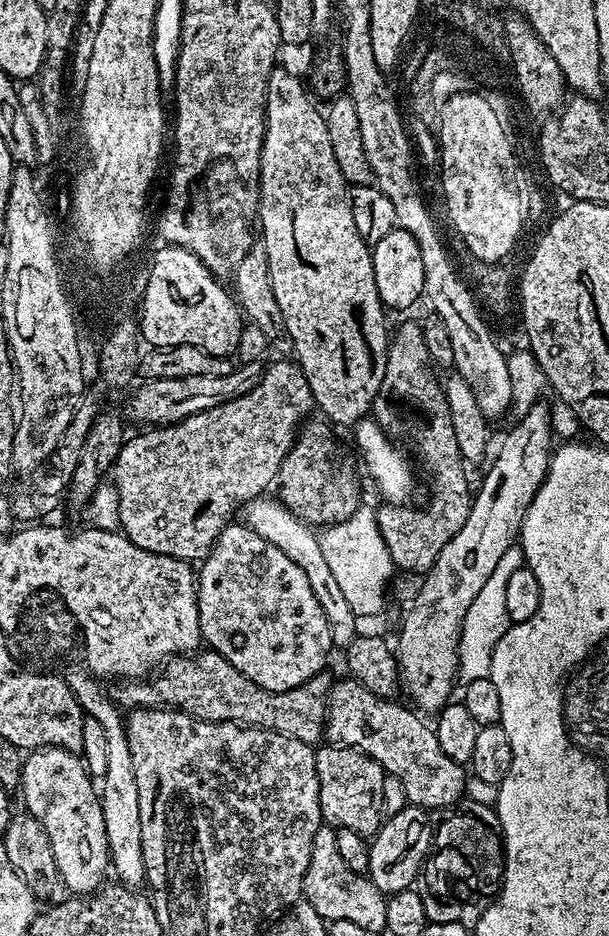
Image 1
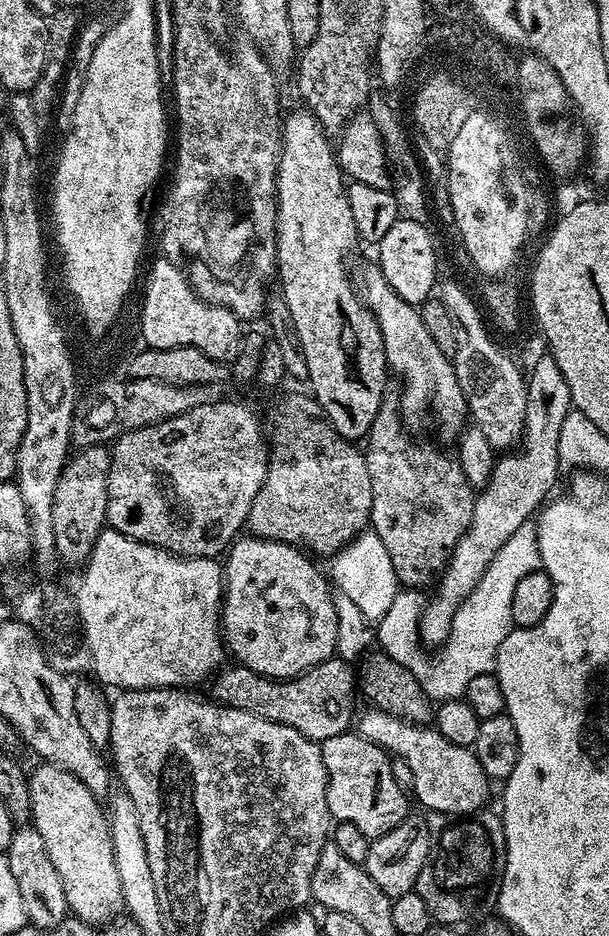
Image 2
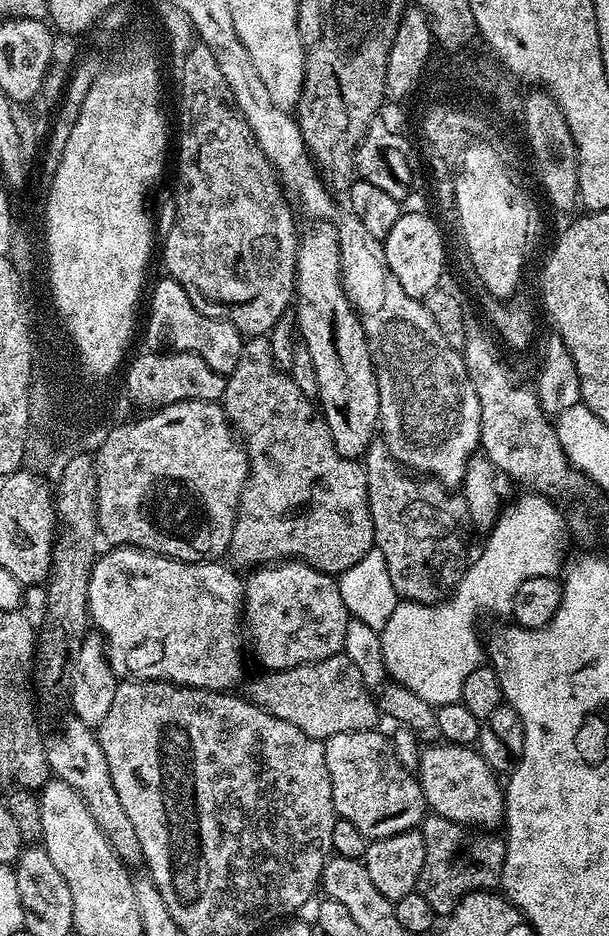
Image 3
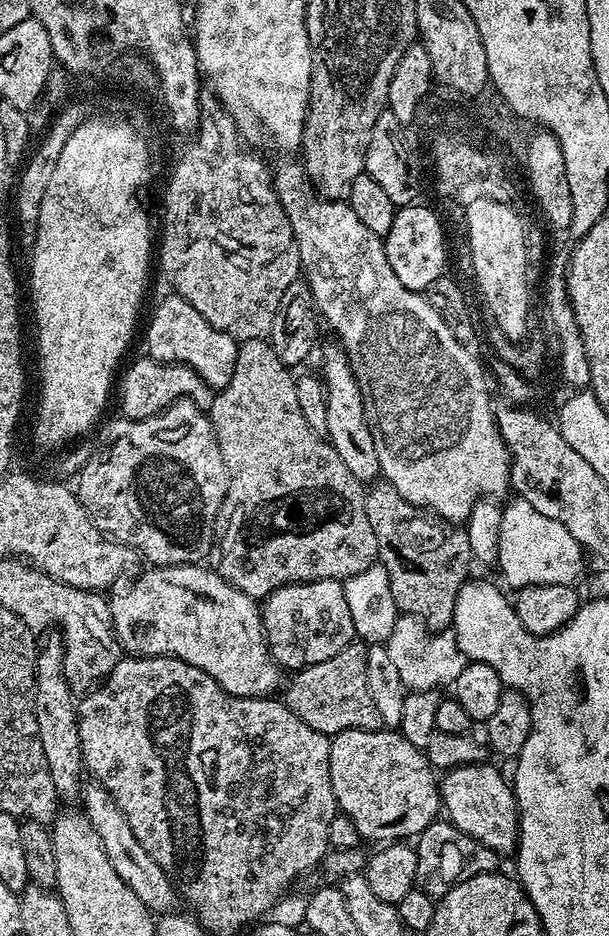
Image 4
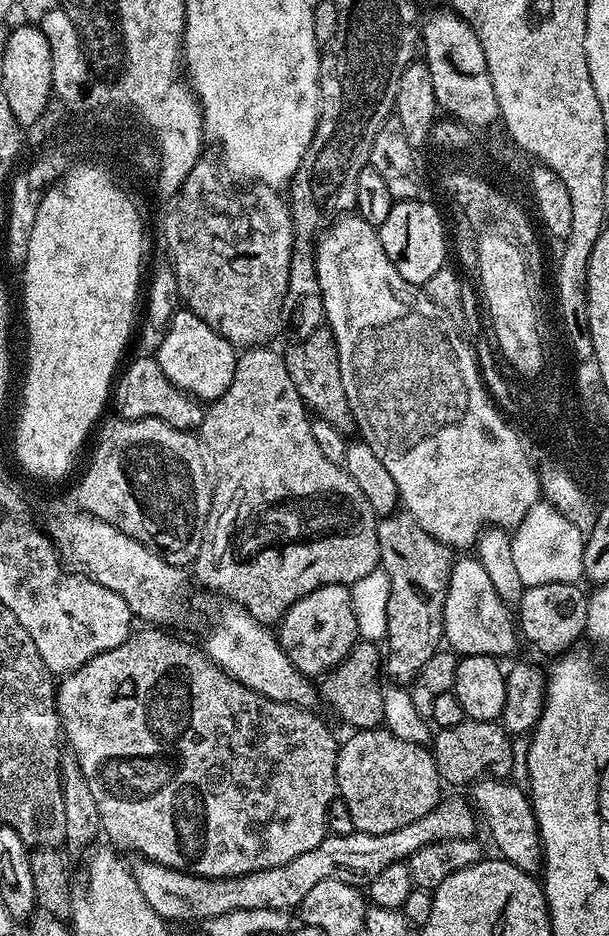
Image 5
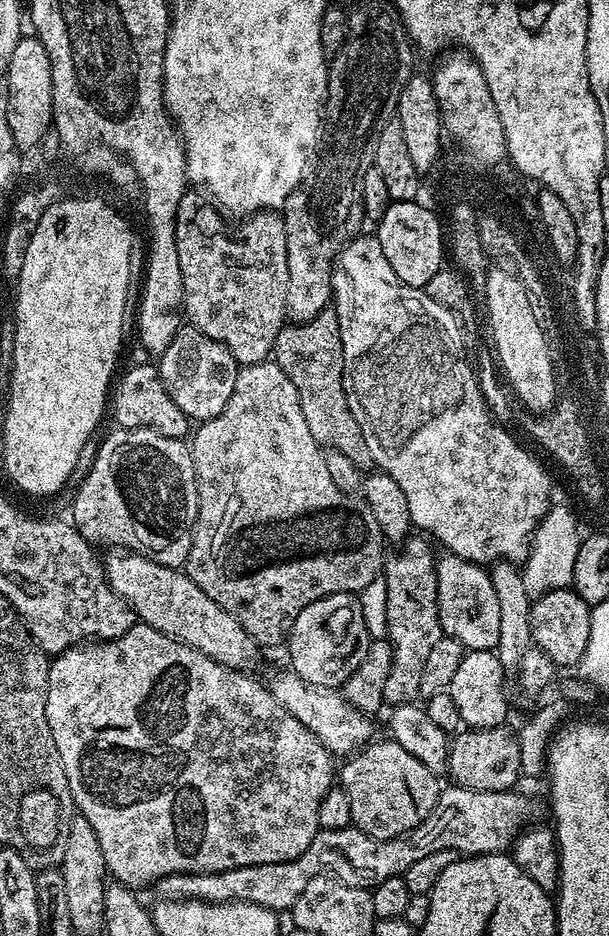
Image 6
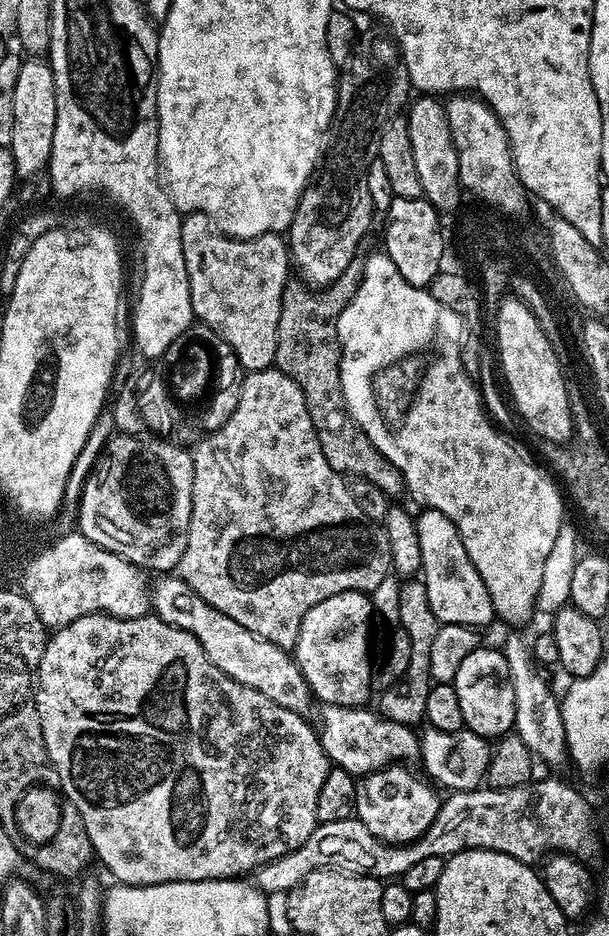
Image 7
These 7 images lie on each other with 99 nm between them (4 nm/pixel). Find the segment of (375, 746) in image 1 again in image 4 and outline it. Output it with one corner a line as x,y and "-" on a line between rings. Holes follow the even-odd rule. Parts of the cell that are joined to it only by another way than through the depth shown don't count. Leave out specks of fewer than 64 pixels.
488,763
447,769
439,781
440,803
455,828
490,846
490,850
501,857
511,857
520,843
520,808
516,804
516,789
509,777
507,780
494,765

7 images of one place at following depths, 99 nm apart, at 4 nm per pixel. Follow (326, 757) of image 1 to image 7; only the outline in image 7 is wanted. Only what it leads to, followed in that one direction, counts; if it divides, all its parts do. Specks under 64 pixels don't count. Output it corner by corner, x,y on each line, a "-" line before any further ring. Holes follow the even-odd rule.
411,767
380,768
377,772
368,773
356,786
355,819
363,822
366,830
370,830
370,834
374,834
380,840
385,840
388,844
409,844
410,841
417,840
430,826
430,822
434,822
442,803
441,797
436,797
437,789
423,775
415,776
408,768

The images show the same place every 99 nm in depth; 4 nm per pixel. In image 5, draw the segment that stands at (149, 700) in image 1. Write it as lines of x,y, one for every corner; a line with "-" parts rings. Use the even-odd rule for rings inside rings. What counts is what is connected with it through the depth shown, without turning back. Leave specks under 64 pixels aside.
361,639
338,667
323,677
318,692
330,707
356,730
379,728
384,723
384,693
382,689
382,652
375,643

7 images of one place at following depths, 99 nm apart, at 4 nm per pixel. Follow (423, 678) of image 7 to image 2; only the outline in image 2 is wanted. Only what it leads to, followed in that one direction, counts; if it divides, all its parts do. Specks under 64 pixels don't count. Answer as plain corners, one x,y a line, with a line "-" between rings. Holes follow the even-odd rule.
385,395
380,404
380,412
374,418
366,437
364,461
372,483
372,518
371,531
382,540
389,551
394,574
401,585
412,590
420,590
423,584
431,585
439,577
452,557
453,550
472,521
477,493
472,483
466,478
459,459
455,455
447,456
440,448
432,444
419,444
404,427
400,415
397,397

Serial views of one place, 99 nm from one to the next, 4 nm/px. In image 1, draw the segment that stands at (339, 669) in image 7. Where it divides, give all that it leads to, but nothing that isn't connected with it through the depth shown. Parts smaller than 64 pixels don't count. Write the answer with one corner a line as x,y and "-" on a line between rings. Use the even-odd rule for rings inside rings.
227,524
222,534
218,534
212,552
199,565
196,597
203,643
211,651
222,654
234,670
250,678
250,682
259,688
271,692
294,690
294,686
302,686
302,682
325,671
328,651
333,651
334,645
326,614
322,614
322,606
318,606
318,598
314,598
314,590
310,590
310,581
290,558
286,558
286,554
282,554
282,550
278,550
278,546
254,534
247,524

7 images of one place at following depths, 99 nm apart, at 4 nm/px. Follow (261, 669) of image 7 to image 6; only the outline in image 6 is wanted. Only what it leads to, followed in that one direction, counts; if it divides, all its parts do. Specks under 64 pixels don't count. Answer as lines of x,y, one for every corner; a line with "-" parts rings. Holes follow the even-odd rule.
112,550
109,553
109,556
105,555
102,560
108,584
143,623
148,624
162,634
182,641
183,644
190,645
194,650
206,654
222,666
233,670
251,669
250,666
255,662
256,651
258,651
256,640
250,634
246,634
246,630
241,624
230,614
226,614
226,610
222,610
222,606
218,606
218,602
206,598
206,594
202,594
199,586
181,569
167,568
158,562
148,560
145,556
138,556
136,553
127,550

